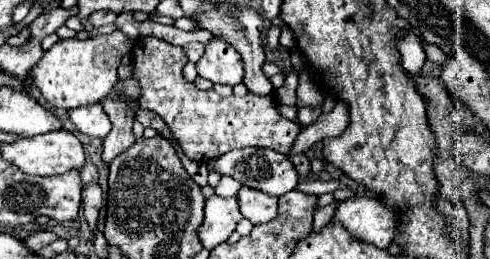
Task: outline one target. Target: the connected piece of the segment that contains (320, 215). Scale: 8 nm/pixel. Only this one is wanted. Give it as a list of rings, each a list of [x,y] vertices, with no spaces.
[[[337,202],[327,205],[323,208],[319,208],[314,212],[312,229],[315,232],[320,231],[325,225],[327,225],[333,218]]]

